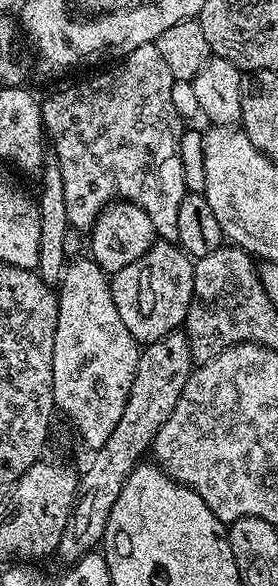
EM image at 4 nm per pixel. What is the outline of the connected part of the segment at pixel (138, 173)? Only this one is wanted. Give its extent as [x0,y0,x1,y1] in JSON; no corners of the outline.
[40,44,186,243]

